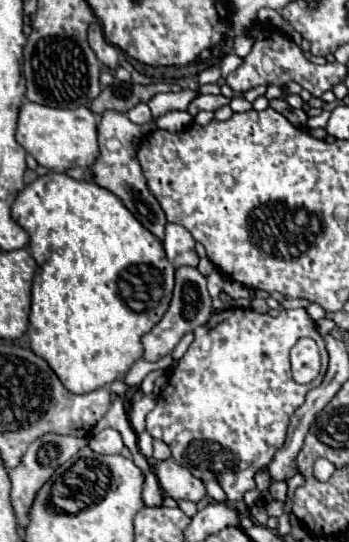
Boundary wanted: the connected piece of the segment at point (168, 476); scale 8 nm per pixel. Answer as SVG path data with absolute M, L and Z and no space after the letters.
M164 459L154 467L154 473L160 481L160 487L164 493L176 501L186 499L186 501L202 501L206 493L206 485L196 479L188 469L178 465L174 459Z

